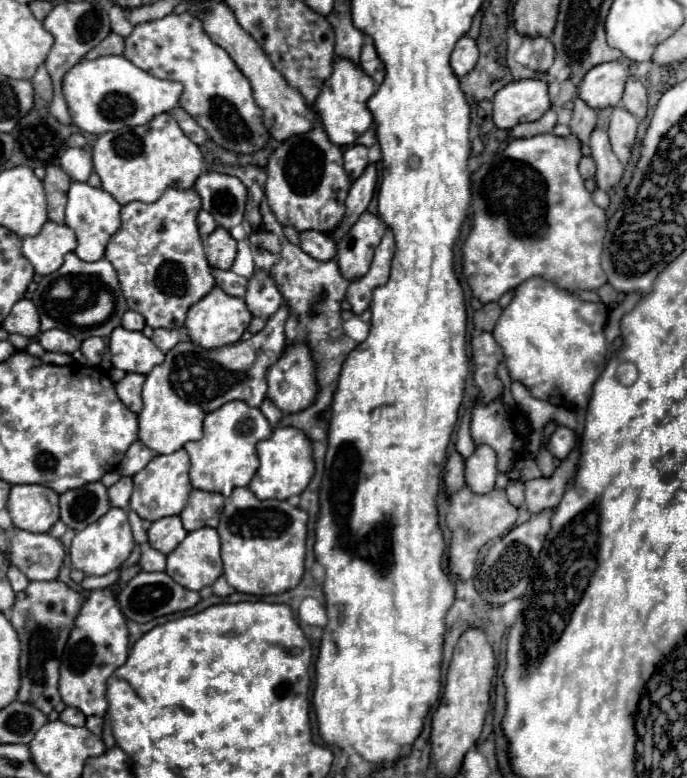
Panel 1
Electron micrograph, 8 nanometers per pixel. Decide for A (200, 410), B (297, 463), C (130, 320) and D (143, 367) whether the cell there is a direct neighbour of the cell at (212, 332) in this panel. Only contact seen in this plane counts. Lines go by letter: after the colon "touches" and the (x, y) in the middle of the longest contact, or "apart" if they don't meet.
A: touches (215, 347)
B: apart
C: apart
D: apart

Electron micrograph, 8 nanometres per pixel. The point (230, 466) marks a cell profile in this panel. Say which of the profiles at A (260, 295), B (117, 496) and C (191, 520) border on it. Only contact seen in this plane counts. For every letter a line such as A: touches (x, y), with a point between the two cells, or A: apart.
A: apart
B: apart
C: touches (210, 491)

